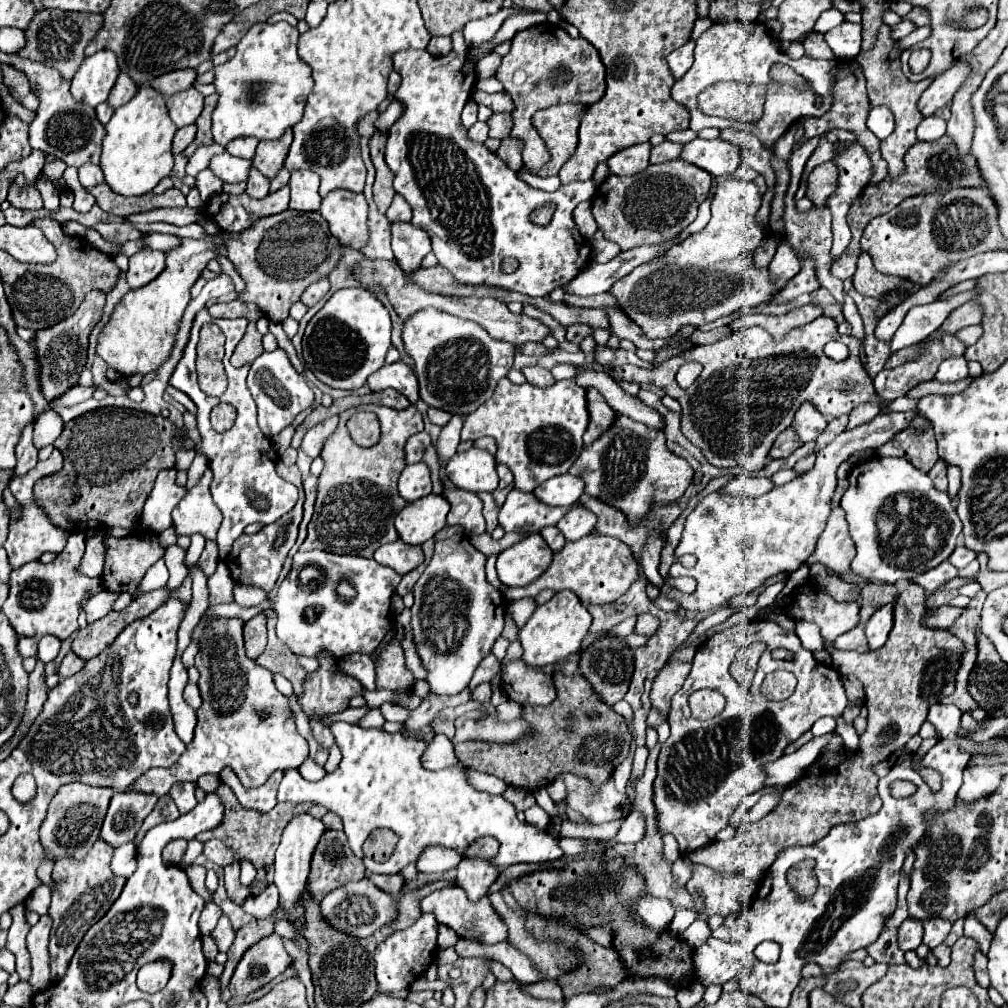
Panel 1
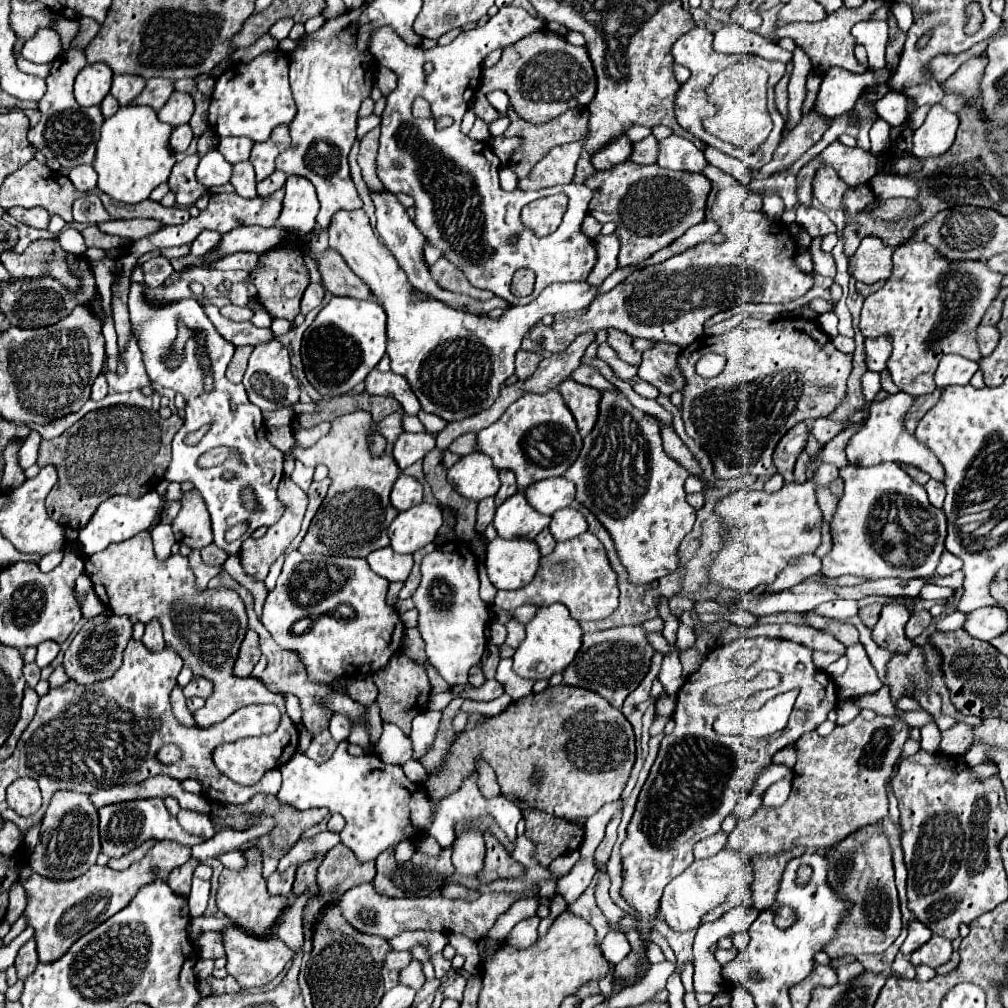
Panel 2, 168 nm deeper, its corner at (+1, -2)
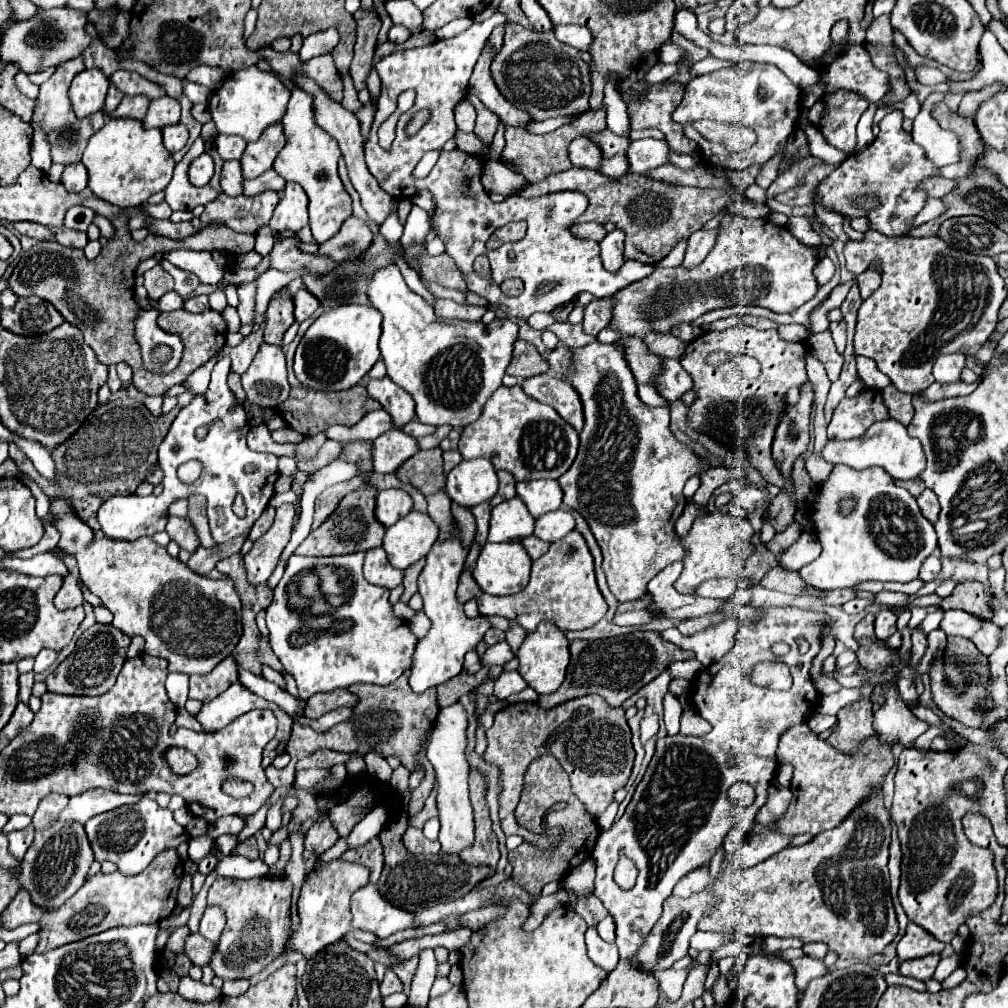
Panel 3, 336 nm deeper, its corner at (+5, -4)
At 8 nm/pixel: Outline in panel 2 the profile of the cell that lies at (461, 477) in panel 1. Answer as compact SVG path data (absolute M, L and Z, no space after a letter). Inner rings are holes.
M480 451L470 453L454 463L448 469L448 481L462 497L472 501L496 495L500 489L498 471L492 467L490 457Z

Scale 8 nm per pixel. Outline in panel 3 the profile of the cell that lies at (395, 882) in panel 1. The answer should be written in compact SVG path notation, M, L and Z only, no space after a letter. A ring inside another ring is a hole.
M400 815L386 827L386 831L380 833L380 841L384 845L384 869L378 881L378 889L382 897L394 907L404 911L420 911L436 907L440 903L456 901L494 873L492 867L470 867L458 855L408 855L402 845L402 833L406 827L406 815Z

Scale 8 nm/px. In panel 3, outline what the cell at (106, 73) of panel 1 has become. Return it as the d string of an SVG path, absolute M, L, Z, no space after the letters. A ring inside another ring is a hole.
M96 67L84 69L82 73L78 73L72 79L68 95L70 95L72 109L78 119L84 119L84 117L104 109L108 85L110 85L108 77L104 77L104 73Z

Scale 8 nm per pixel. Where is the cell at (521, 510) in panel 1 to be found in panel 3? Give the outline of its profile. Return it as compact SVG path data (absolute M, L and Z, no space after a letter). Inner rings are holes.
M520 497L502 501L492 509L488 541L494 543L522 541L524 537L530 537L532 531L534 531L534 517L528 513Z

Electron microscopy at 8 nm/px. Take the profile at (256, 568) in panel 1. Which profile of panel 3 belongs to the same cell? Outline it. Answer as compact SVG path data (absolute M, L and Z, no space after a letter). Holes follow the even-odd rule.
M292 505L278 507L274 525L258 541L254 541L254 547L246 553L244 565L246 565L246 573L248 573L250 583L254 583L254 585L266 583L268 577L272 575L284 547L290 541L292 519L294 519Z

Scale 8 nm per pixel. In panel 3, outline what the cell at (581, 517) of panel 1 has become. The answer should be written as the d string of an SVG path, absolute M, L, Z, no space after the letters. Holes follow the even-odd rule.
M558 509L554 513L546 513L536 519L534 535L542 541L554 543L554 541L562 539L564 535L568 535L572 529L574 529L574 517L568 511Z

